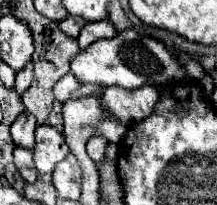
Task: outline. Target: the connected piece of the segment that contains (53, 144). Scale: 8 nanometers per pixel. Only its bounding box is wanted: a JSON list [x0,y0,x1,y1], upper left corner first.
[32,124,68,174]

